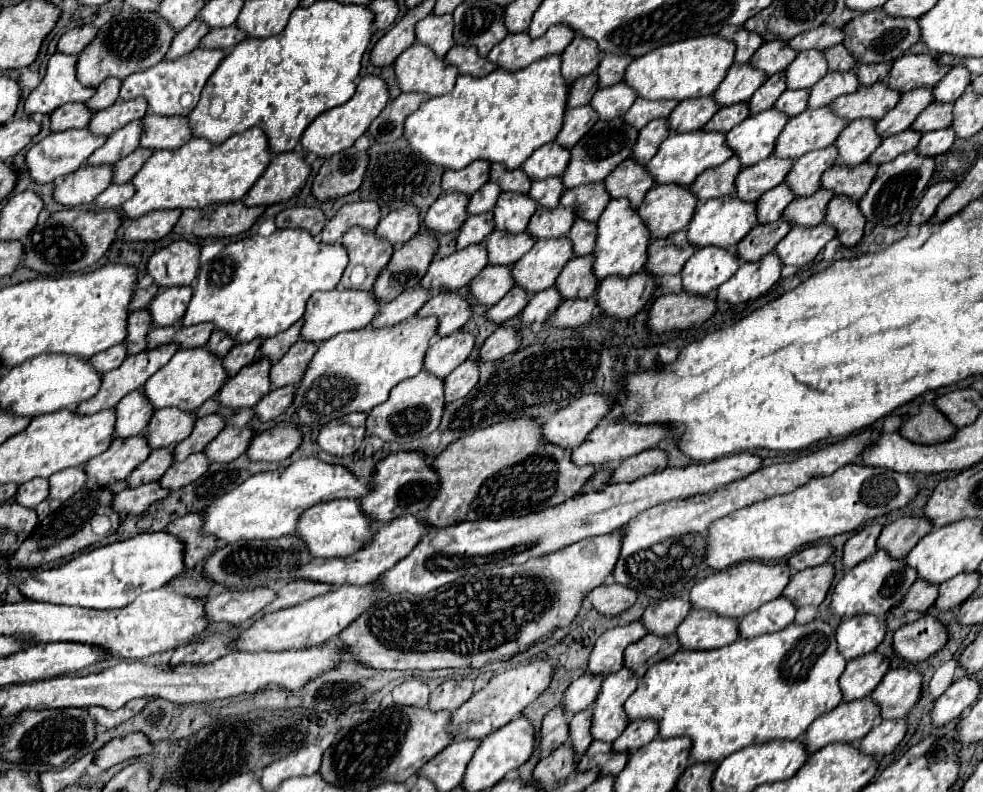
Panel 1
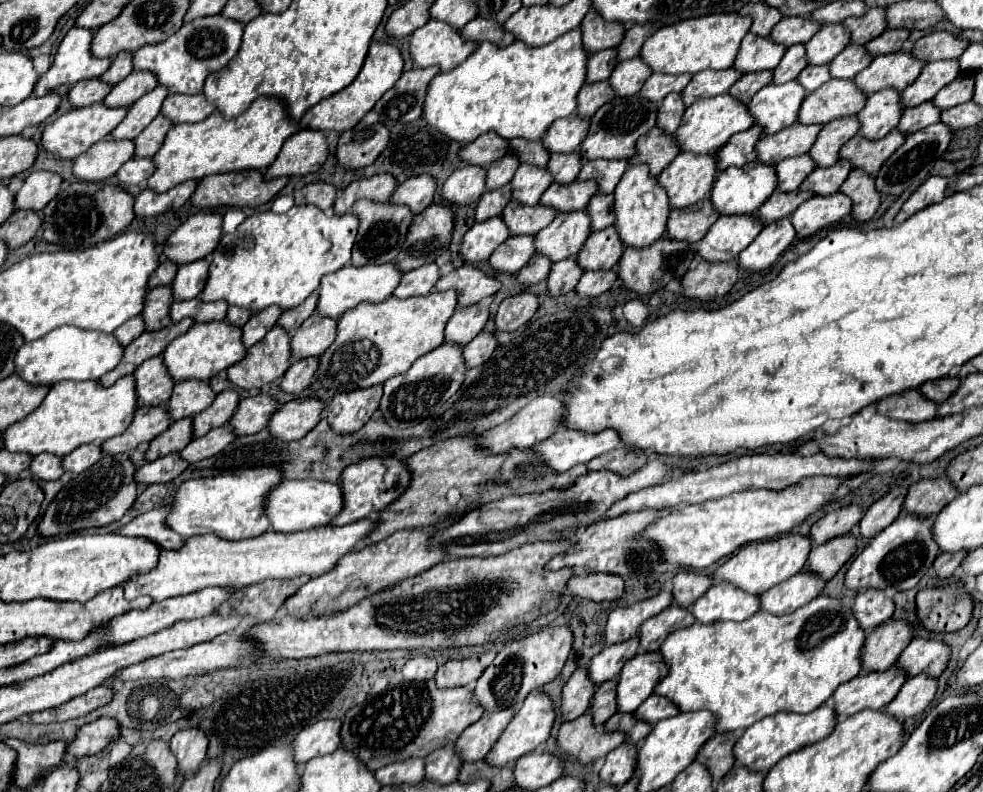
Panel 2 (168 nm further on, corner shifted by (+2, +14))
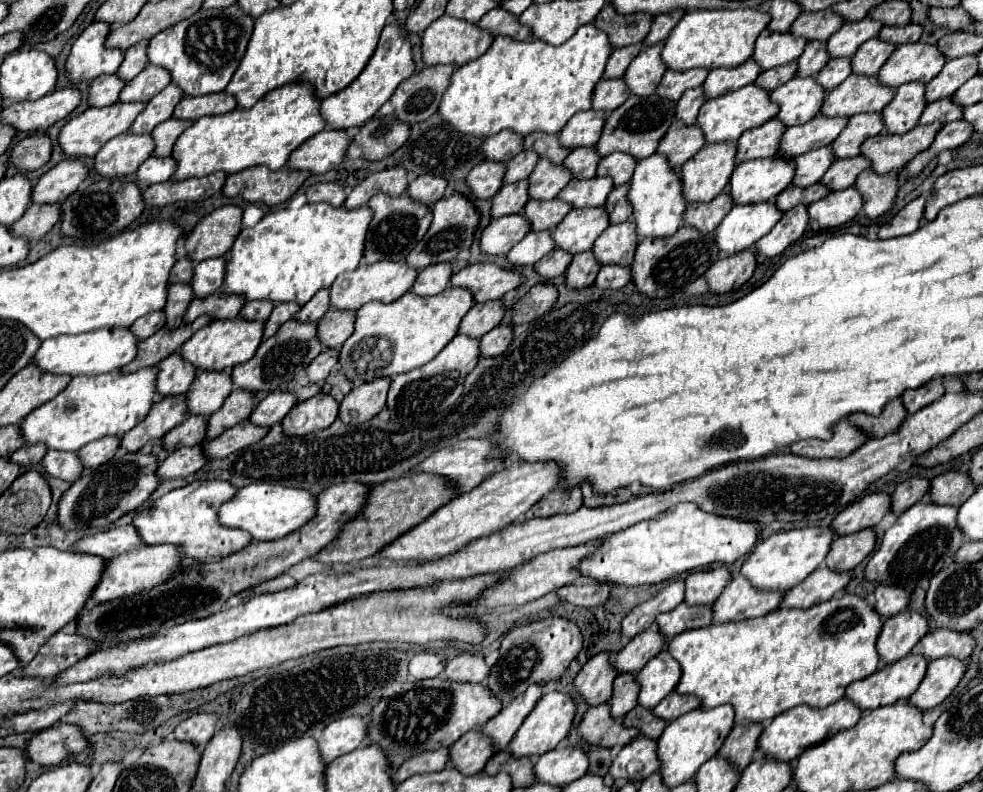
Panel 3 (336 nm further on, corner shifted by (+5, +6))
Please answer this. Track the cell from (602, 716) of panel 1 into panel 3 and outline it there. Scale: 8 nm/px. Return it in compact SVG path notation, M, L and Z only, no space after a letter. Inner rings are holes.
M662 650L636 674L636 680L642 686L638 702L654 708L678 686L680 664L668 654L668 650Z

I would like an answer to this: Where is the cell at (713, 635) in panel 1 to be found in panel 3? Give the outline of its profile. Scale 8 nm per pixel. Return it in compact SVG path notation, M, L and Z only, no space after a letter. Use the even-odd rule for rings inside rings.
M744 576L732 578L720 598L712 604L714 622L734 622L764 616L782 604L784 592L780 590L758 590Z

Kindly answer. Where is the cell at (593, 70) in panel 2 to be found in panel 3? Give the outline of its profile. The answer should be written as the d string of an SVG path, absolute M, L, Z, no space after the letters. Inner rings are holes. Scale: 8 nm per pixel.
M634 44L634 46L624 46L624 48L616 48L606 64L604 70L604 78L622 78L628 64L640 54L642 44Z

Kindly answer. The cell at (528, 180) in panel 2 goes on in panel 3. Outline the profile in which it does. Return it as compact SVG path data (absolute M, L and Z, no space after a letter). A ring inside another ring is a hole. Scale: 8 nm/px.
M542 158L536 170L530 174L530 198L550 200L572 180L572 172L564 170L562 164L552 164L552 160Z

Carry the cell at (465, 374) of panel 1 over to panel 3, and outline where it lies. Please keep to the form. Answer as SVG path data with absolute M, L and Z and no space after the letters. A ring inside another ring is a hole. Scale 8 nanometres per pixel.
M500 324L498 328L490 330L488 334L484 334L480 338L482 356L498 356L498 354L502 354L510 346L512 336L514 336L514 332L512 332L510 324Z

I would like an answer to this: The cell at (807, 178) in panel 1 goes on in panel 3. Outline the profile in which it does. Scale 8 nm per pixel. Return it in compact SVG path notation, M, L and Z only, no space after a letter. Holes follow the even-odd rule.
M856 114L850 118L848 126L840 132L840 138L832 142L836 158L854 158L860 154L860 146L866 138L872 138L884 130L882 114Z

